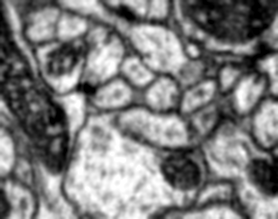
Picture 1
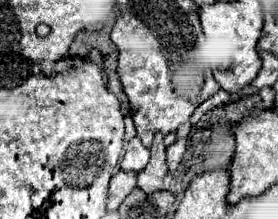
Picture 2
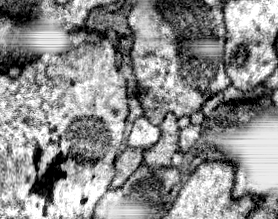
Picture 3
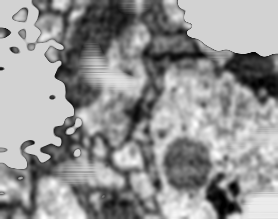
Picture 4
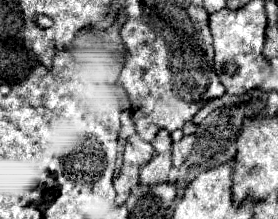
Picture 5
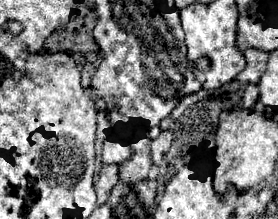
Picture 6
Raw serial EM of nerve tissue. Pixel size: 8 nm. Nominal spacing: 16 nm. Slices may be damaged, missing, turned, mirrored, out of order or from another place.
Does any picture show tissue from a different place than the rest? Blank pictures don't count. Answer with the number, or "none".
1

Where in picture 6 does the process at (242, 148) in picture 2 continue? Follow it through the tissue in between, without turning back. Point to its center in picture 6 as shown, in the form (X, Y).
(248, 141)

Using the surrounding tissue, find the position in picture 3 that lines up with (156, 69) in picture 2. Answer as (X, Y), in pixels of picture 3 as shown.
(167, 57)

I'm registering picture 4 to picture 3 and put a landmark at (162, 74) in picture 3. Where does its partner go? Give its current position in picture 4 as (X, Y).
(115, 92)

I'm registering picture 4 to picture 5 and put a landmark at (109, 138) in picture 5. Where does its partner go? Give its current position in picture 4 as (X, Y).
(161, 141)

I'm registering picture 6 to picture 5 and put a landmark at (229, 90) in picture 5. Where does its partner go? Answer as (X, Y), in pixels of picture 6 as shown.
(204, 85)

